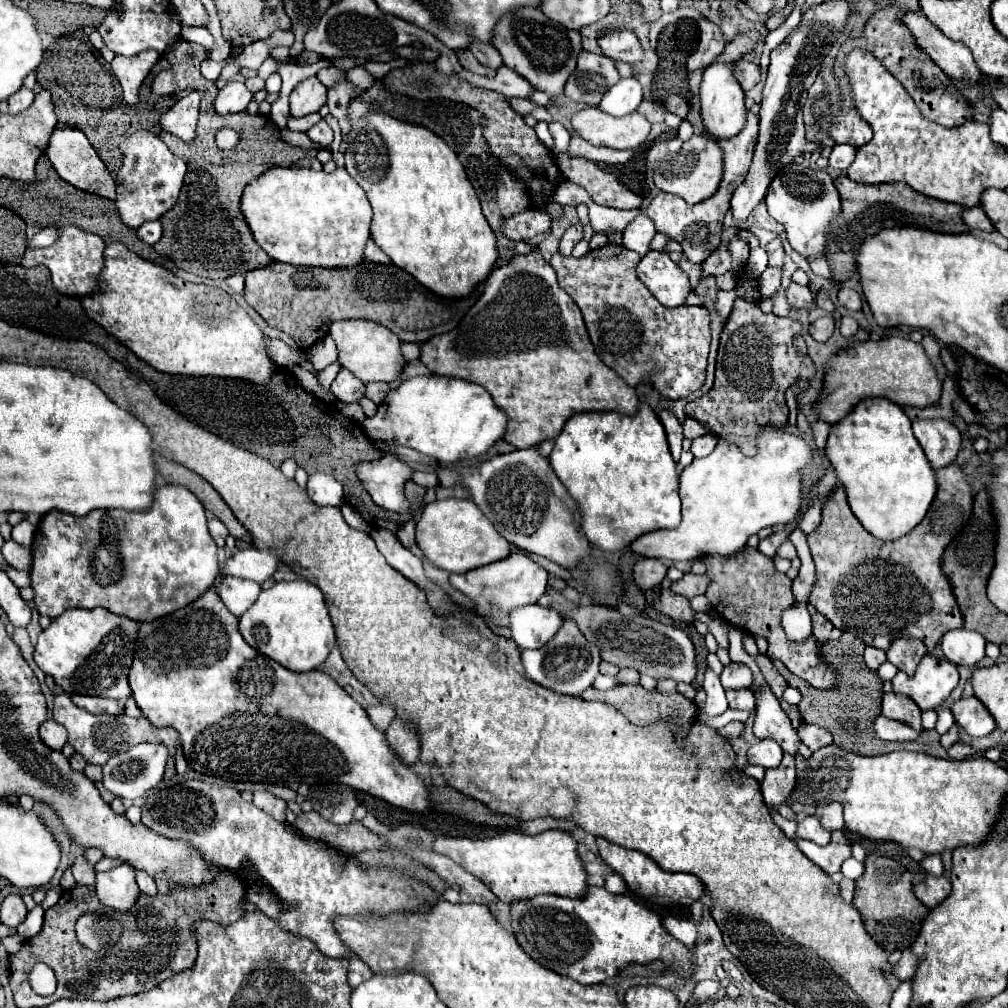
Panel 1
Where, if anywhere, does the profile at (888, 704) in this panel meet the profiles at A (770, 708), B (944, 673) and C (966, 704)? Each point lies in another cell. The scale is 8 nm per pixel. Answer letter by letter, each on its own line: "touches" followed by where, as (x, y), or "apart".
A: apart
B: touches (910, 698)
C: apart

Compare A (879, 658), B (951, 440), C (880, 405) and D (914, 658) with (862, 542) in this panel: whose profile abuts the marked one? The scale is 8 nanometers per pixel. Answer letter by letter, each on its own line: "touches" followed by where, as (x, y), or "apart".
A: touches (876, 647)
B: touches (945, 466)
C: touches (872, 533)
D: touches (909, 637)

